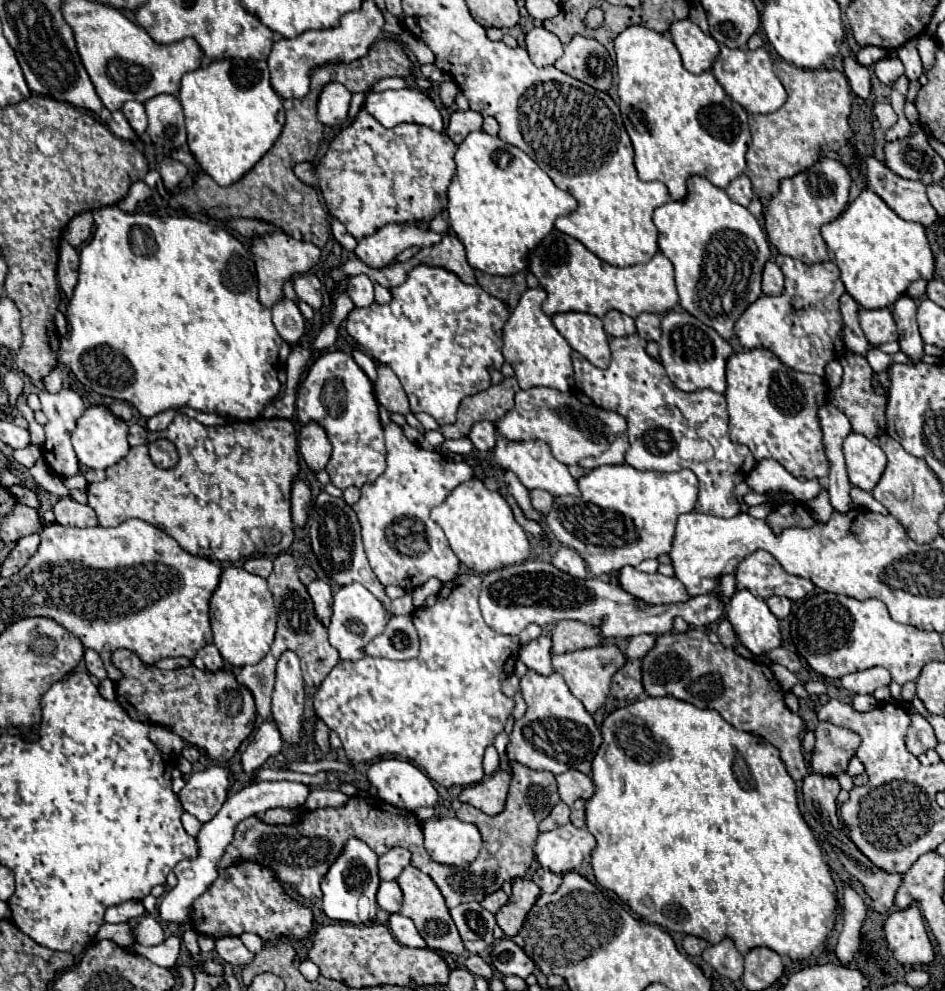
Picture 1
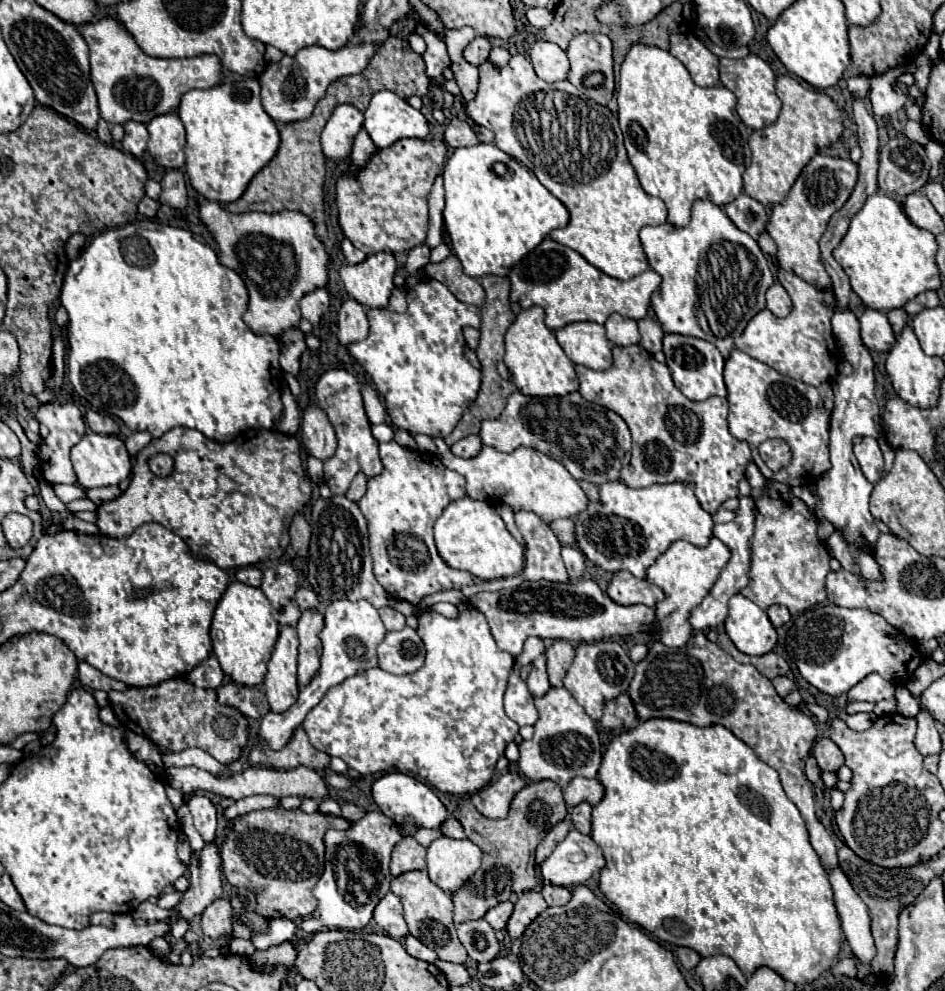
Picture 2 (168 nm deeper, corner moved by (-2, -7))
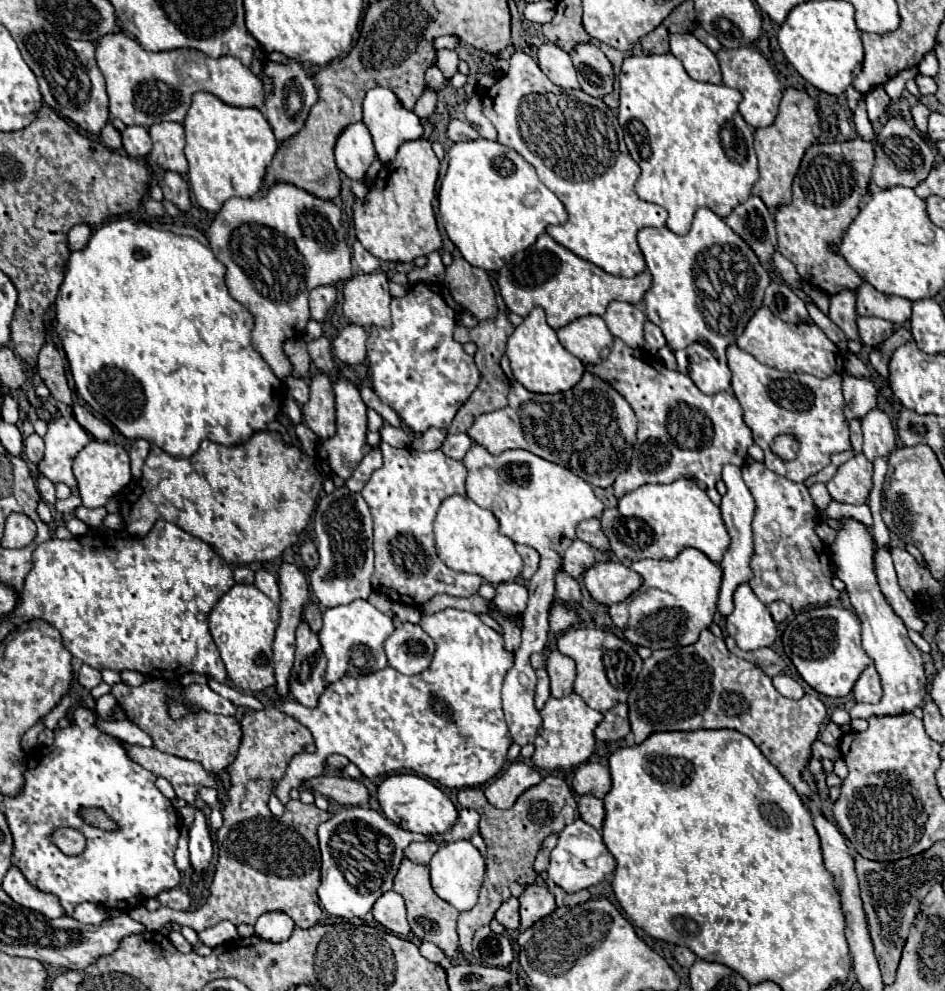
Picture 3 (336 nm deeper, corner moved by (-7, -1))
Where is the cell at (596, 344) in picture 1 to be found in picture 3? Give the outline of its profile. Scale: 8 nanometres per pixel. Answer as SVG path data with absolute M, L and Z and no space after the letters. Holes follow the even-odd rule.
M586 315L560 327L558 339L584 365L602 363L612 351L612 333L598 315Z

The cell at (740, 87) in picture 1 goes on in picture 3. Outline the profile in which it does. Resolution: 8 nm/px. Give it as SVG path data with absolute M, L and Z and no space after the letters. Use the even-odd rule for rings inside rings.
M738 47L738 49L722 49L716 53L720 67L722 67L722 75L724 75L724 85L734 87L742 93L742 101L740 101L740 113L746 119L748 125L752 127L768 127L776 113L778 113L778 103L782 99L782 85L774 73L774 69L770 67L770 63L754 49L750 47Z

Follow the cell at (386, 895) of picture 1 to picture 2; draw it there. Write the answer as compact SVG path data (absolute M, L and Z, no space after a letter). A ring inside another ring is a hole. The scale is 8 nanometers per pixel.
M391 891L377 903L373 911L375 923L393 939L407 937L407 923L403 921L403 907L399 897L395 897Z

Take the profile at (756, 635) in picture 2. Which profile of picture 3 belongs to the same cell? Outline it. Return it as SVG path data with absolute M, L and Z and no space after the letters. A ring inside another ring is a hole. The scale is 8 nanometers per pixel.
M748 583L734 593L734 611L726 617L726 631L744 651L770 647L776 639L776 623Z

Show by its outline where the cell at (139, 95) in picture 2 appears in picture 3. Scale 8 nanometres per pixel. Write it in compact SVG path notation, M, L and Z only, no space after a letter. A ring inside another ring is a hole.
M118 31L104 35L96 43L95 59L106 81L110 113L126 125L150 127L158 121L180 123L196 91L210 91L224 103L236 107L262 107L264 91L260 79L232 55L212 59L196 49L144 51L136 39Z

